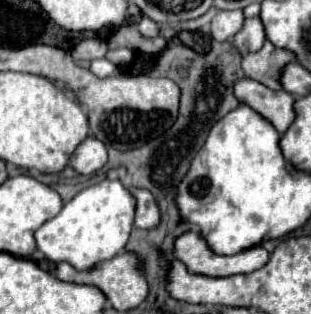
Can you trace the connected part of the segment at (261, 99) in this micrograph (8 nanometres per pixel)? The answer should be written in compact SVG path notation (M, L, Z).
M243 78L235 84L235 96L251 106L255 112L259 112L263 118L267 118L281 134L287 132L287 128L295 120L295 96L285 90L271 90L263 86L261 82L255 82L251 78Z

